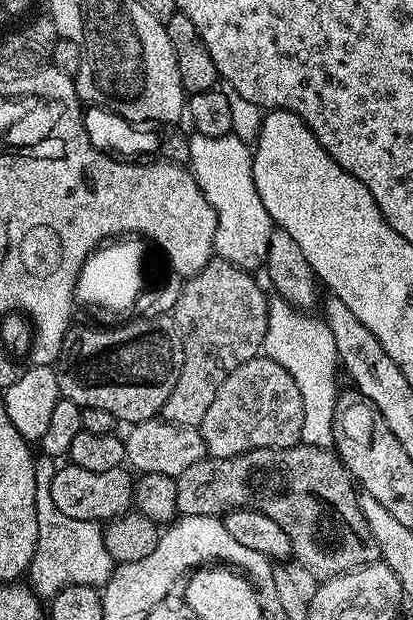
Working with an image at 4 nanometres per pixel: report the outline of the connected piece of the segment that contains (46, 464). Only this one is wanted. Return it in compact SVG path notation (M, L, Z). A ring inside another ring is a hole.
M39 456L34 463L36 471L36 551L28 570L28 581L42 599L53 599L64 585L105 586L116 568L108 547L104 545L103 526L96 521L68 519L64 511L52 503L50 488L56 468L55 458Z

